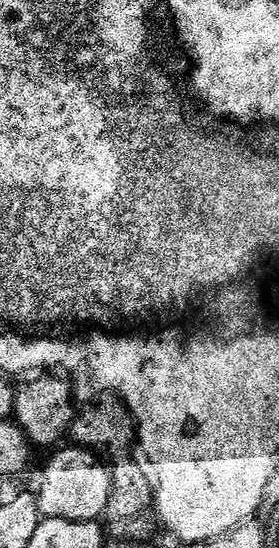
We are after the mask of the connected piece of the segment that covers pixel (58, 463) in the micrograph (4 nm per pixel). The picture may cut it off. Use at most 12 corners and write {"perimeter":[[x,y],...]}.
{"perimeter":[[60,447],[37,487],[40,517],[95,522],[112,469]]}

